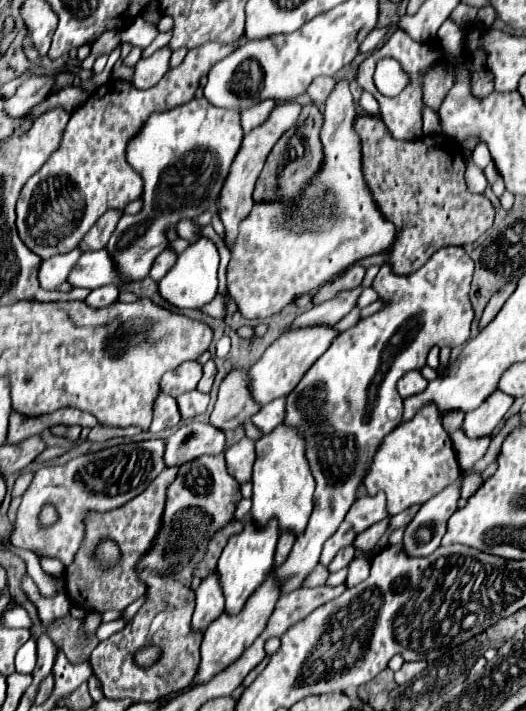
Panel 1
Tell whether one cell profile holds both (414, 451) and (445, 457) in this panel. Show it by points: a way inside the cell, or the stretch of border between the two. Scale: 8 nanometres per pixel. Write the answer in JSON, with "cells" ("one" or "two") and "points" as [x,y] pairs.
{"cells":"one","points":[[433,460]]}

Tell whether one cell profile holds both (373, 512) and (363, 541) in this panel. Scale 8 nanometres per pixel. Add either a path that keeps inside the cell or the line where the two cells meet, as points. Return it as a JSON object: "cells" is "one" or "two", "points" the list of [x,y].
{"cells":"two","points":[[357,534],[363,533],[372,525],[378,523],[378,521],[384,520],[388,515]]}

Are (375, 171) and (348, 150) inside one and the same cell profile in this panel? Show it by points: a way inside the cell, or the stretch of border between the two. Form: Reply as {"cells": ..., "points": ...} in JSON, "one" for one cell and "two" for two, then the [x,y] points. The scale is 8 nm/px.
{"cells":"two","points":[[357,115],[353,122],[353,130],[360,136],[363,178],[366,179],[367,188],[381,214],[390,223],[395,225],[395,239],[389,250]]}

